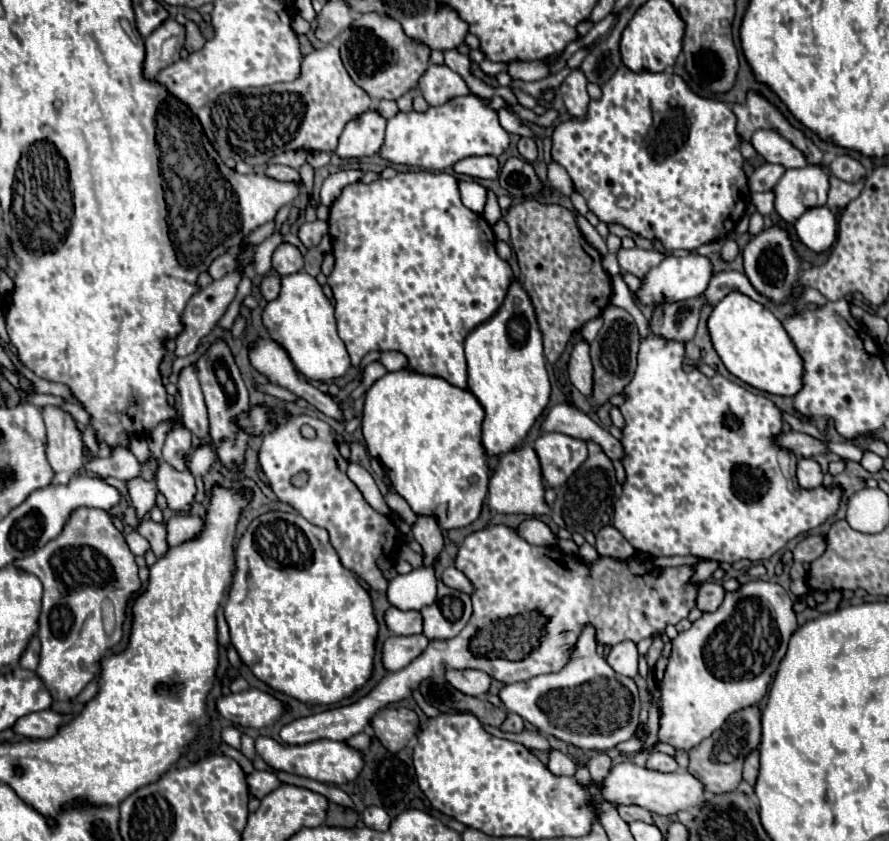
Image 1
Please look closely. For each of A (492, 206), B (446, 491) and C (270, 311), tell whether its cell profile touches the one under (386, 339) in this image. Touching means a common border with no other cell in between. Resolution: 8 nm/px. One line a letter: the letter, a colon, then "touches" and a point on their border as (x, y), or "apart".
A: touches (486, 220)
B: touches (437, 377)
C: touches (341, 338)

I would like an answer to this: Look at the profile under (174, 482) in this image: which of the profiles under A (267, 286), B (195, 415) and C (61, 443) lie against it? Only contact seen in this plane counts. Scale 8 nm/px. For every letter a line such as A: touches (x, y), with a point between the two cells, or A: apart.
A: apart
B: apart
C: apart

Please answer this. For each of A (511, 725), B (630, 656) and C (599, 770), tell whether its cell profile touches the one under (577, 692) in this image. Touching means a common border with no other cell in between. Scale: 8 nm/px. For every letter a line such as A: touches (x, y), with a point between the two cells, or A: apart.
A: touches (516, 713)
B: touches (615, 671)
C: touches (601, 751)

